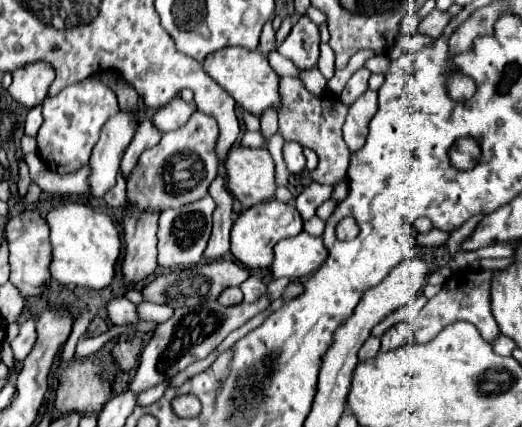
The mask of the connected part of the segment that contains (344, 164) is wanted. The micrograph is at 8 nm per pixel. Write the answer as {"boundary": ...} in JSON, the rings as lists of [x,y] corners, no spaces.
{"boundary":[[[296,77],[280,79],[280,93],[282,93],[282,111],[278,113],[278,133],[286,141],[296,141],[302,147],[316,151],[319,163],[317,168],[309,173],[310,179],[320,184],[335,186],[346,177],[348,169],[350,149],[342,141],[342,125],[348,109],[340,103],[338,97],[330,95],[328,91],[322,97],[314,97]]]}

